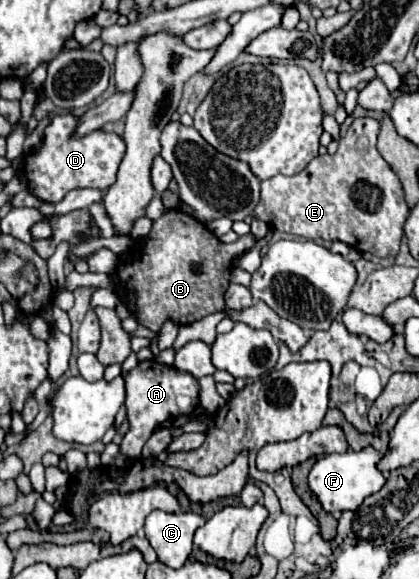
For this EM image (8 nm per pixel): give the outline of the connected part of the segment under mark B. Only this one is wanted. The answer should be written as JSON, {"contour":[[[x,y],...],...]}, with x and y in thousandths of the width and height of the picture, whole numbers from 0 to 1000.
{"contour":[[[401,361],[368,382],[363,399],[334,423],[305,461],[296,461],[291,485],[325,509],[329,554],[382,572],[396,551],[425,561],[473,554],[511,537],[535,534],[535,503],[549,489],[554,444],[606,423],[606,409],[592,402],[563,420],[525,420],[520,409],[473,378],[434,361]]]}

